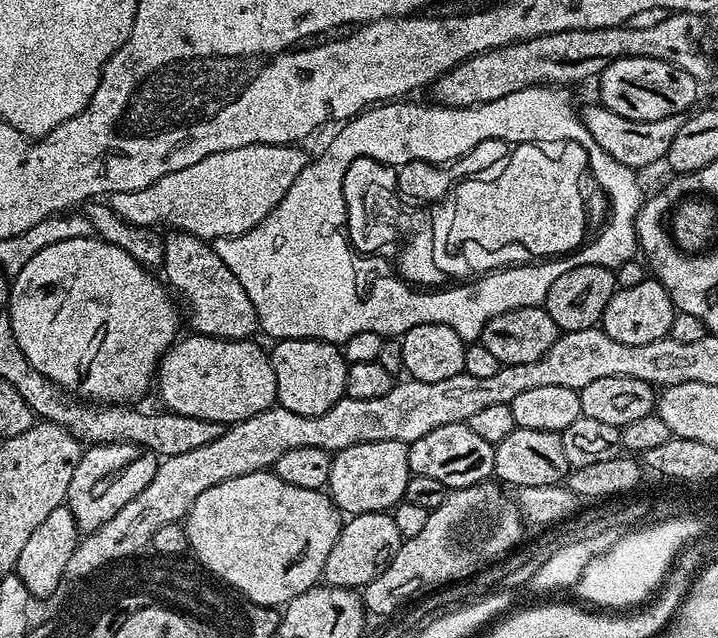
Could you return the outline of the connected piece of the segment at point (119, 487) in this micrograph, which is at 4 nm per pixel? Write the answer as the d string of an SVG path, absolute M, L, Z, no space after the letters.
M94 444L83 449L70 481L66 507L74 514L81 533L87 534L102 527L130 498L142 494L154 478L158 457L155 452L137 444Z

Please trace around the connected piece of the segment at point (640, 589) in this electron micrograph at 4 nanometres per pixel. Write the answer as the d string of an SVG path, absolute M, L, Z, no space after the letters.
M657 519L649 528L644 527L637 526L623 533L613 548L612 545L605 547L599 556L592 557L581 567L574 591L585 600L581 600L585 605L595 606L600 610L628 610L633 606L643 605L647 601L644 599L648 595L651 597L665 583L673 565L675 548L687 540L688 536L695 535L699 525L688 524L682 527L677 521L664 524Z

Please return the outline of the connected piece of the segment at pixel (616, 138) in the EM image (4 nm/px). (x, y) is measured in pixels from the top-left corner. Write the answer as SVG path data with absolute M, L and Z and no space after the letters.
M593 102L585 112L582 112L582 119L586 130L622 166L633 170L648 168L665 159L670 150L670 142L674 142L678 130L682 130L685 117L683 115L671 116L670 118L658 118L657 120L635 120L634 118L622 118L622 114L614 114L605 104Z

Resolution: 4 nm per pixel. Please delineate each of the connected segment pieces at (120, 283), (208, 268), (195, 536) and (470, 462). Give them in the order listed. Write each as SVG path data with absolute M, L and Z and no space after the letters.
M93 235L66 238L38 250L10 284L14 338L18 338L18 346L22 346L22 354L26 354L34 370L46 374L65 392L101 405L136 402L148 384L150 388L161 357L177 339L180 324L182 328L182 312L178 304L176 309L175 302L159 275L143 268L126 250Z
M172 230L169 236L163 237L162 243L163 279L177 297L184 296L186 324L192 327L189 329L193 333L223 340L247 340L257 335L260 319L254 302L250 302L246 290L242 290L242 282L238 282L238 278L234 278L234 274L230 274L229 268L223 264L222 258L214 254L209 241L183 230Z
M265 470L263 472L251 472L245 476L238 478L230 478L226 482L222 482L218 486L210 486L210 490L206 490L206 494L198 494L198 502L194 502L194 506L188 511L186 517L186 531L188 533L189 549L213 572L216 576L221 576L225 585L231 586L236 590L244 593L244 595L254 603L265 604L271 606L283 606L289 600L293 600L298 594L302 594L307 588L317 587L318 581L324 575L324 567L326 566L326 558L330 555L330 549L333 548L334 542L338 542L338 534L342 527L342 513L336 507L331 496L327 491L321 490L302 490L302 486L290 486L286 482L282 482L282 478L276 476L275 471Z
M467 423L438 426L438 430L430 430L430 434L422 434L422 438L408 445L412 475L422 474L425 478L434 478L450 490L485 483L494 473L495 453L495 447L474 434Z

